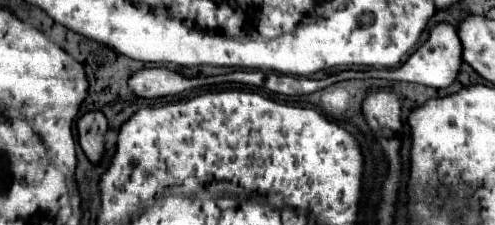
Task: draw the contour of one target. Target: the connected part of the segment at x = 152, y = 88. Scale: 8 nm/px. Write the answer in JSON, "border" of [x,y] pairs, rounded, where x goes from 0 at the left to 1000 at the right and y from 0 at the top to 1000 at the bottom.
{"border":[[[287,307],[267,333],[259,378],[275,422],[307,440],[307,431],[360,422],[376,396],[408,378],[408,351],[380,351],[339,307]]]}

